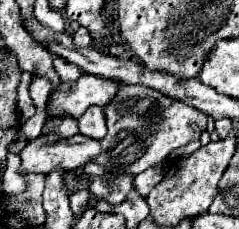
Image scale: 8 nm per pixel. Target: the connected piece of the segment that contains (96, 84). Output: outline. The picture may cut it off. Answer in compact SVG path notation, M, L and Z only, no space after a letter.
M82 74L76 82L60 82L48 100L48 114L52 118L80 118L92 104L106 106L116 88L116 82L92 74Z

